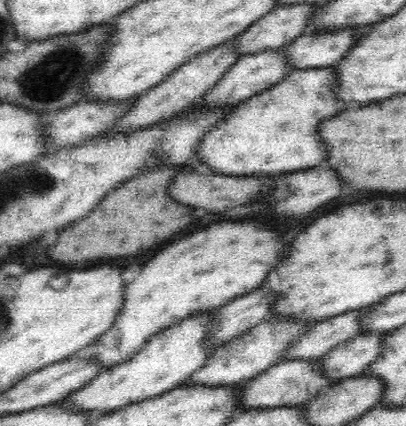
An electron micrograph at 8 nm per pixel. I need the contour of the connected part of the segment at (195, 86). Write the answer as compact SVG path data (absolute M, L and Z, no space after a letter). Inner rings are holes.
M226 44L215 46L213 49L200 53L190 62L181 65L159 85L148 89L143 95L139 96L135 105L129 109L129 113L123 115L119 121L115 121L115 125L111 125L111 129L107 129L101 134L136 132L156 123L170 120L175 114L187 110L191 105L197 103L209 89L213 89L213 85L219 83L219 79L227 73L227 69L231 69L242 56Z

